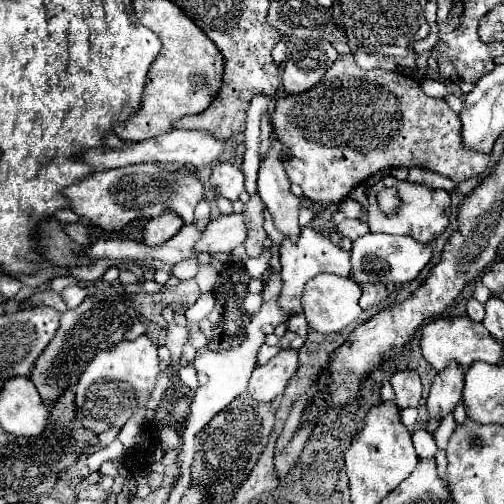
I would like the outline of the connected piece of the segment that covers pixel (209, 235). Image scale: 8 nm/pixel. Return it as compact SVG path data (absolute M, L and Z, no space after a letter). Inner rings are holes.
M220 215L210 221L204 229L200 241L196 243L196 253L226 253L230 255L246 239L244 215Z

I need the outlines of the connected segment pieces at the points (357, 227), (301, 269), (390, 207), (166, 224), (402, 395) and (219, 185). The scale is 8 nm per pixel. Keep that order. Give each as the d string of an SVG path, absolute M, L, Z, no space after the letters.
M344 219L344 221L338 225L338 231L340 231L344 237L356 241L358 237L362 237L362 235L368 233L368 225L366 225L366 223L360 223L360 221L356 221L356 219Z
M308 223L306 227L300 229L300 237L296 241L288 241L288 237L284 237L284 241L280 243L280 265L282 265L284 287L282 287L282 295L280 295L278 303L286 311L286 315L290 315L290 313L302 311L304 285L318 273L334 273L340 277L350 275L350 253L332 245L328 241L328 237L322 233L320 225Z
M387 188L381 191L381 196L377 196L380 209L384 213L394 213L400 207L400 197L395 188Z
M162 213L160 217L154 217L148 221L148 225L144 227L144 245L148 247L158 247L164 241L168 241L170 237L174 237L180 227L182 227L182 219L176 213Z
M398 371L390 379L394 393L396 393L396 405L400 409L406 407L418 407L422 399L422 383L420 377L414 371Z
M218 163L210 175L210 187L216 195L236 201L244 191L244 173L234 163Z

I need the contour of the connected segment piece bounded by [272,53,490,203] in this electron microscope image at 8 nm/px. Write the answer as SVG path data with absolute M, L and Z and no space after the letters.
M352 53L338 57L322 81L310 91L298 97L276 99L272 127L286 145L288 157L284 167L290 181L300 185L304 197L316 203L342 203L352 189L382 169L426 167L460 183L484 175L490 167L490 153L480 153L462 143L460 117L444 103L444 99L428 97L420 83L408 75L382 69L362 71Z

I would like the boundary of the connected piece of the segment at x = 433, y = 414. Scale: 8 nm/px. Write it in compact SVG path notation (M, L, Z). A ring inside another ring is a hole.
M450 365L442 373L436 375L430 395L426 399L426 409L428 409L428 421L444 419L454 411L462 397L462 387L464 387L464 369L458 365Z

